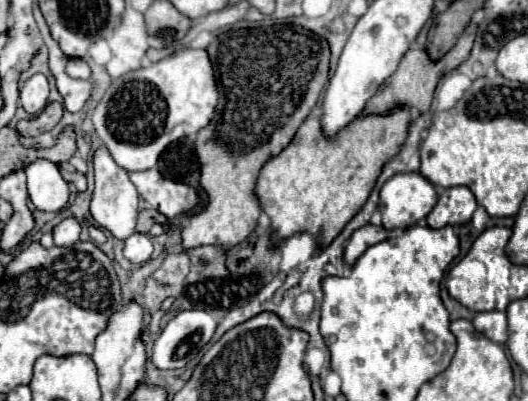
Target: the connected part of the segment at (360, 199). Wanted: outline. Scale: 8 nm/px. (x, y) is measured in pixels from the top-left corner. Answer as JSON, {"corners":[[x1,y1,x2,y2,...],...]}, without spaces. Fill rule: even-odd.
{"corners":[[401,107,401,109,393,109,393,113,389,115,357,117,333,139,323,135,319,117,307,117,305,123,299,127,297,135,293,137,291,145,263,165,255,185,255,195,259,199,259,205,271,217,271,237,289,239,295,233,305,231,313,235,317,247,327,247,349,223,349,219,365,205,383,165,399,153,401,145,407,139,407,127,411,121,409,113,411,113,409,107]]}

